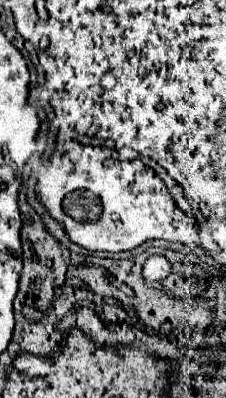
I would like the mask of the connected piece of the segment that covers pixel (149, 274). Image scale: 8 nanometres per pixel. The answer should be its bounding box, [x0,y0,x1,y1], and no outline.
[143,256,167,282]

